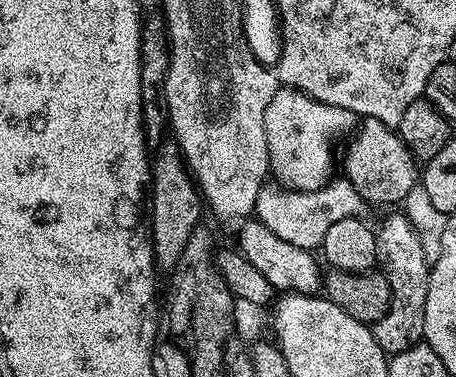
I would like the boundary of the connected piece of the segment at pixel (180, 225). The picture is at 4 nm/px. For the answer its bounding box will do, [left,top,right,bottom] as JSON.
[149,142,205,273]

